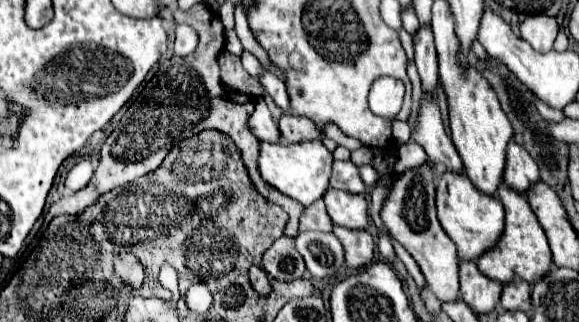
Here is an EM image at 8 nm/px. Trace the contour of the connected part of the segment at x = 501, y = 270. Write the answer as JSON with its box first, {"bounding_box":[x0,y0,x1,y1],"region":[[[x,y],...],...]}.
{"bounding_box":[476,184,550,284],"region":[[[500,184],[498,198],[504,204],[506,210],[506,222],[504,222],[504,232],[500,240],[494,244],[494,248],[486,250],[478,260],[476,266],[480,268],[482,274],[486,274],[492,280],[498,280],[502,284],[510,280],[526,280],[526,282],[536,282],[540,276],[544,276],[550,270],[550,246],[546,242],[546,234],[542,226],[538,224],[528,200],[524,194],[516,194],[514,190],[508,190],[504,184]]]}

